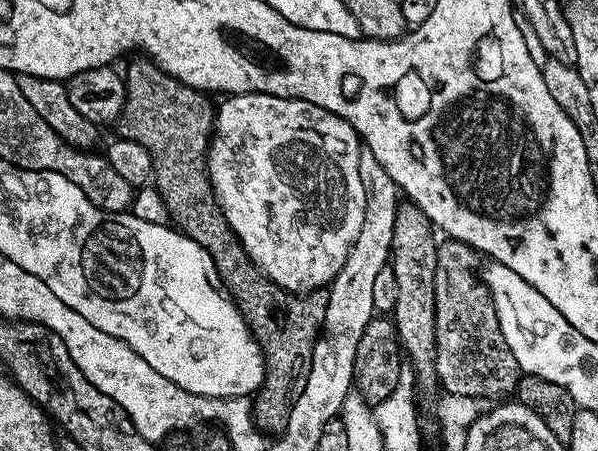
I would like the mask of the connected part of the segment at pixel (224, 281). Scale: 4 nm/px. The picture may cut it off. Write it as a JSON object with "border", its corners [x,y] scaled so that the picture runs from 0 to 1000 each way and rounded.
{"border":[[[226,129],[209,157],[211,204],[207,239],[196,264],[197,299],[209,310],[227,310],[256,350],[256,412],[273,432],[284,494],[298,506],[308,523],[323,528],[329,545],[336,545],[356,572],[356,590],[366,610],[368,632],[396,678],[396,687],[410,705],[416,732],[426,743],[426,756],[440,778],[440,800],[446,827],[430,876],[423,887],[426,940],[441,962],[472,962],[480,953],[480,929],[487,918],[487,898],[500,880],[500,867],[510,856],[513,831],[520,818],[520,796],[533,738],[540,732],[543,687],[547,685],[547,639],[533,639],[527,647],[478,647],[470,634],[458,630],[446,610],[416,572],[416,563],[403,545],[396,519],[376,492],[376,475],[363,448],[360,426],[353,419],[353,397],[346,384],[346,324],[353,317],[353,297],[360,282],[361,233],[353,233],[355,215],[334,204],[323,191],[309,191],[296,173],[289,173],[276,155],[269,155],[251,129]]]}

